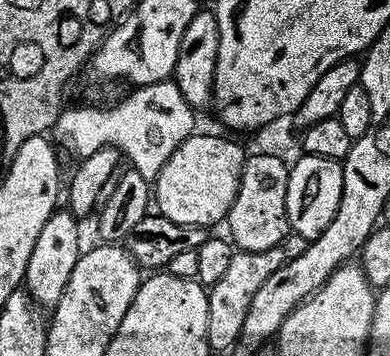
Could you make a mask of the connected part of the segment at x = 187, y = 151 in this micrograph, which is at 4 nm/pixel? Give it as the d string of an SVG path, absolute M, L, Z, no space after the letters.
M201 133L185 139L185 143L169 155L165 167L161 167L153 182L153 205L159 208L156 209L158 216L173 223L212 227L226 218L233 207L233 199L237 199L245 152L227 137Z

